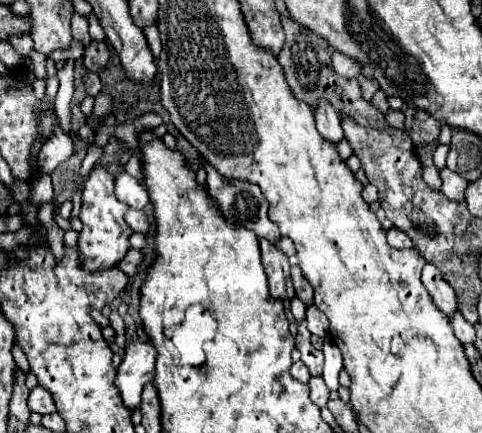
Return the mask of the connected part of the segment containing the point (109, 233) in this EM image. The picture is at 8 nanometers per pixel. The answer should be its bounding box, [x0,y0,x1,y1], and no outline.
[79,168,131,272]

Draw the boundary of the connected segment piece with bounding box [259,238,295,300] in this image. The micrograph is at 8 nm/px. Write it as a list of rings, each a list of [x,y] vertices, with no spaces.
[[[259,238],[259,248],[261,248],[261,262],[267,274],[271,296],[277,300],[291,300],[295,296],[295,290],[291,286],[287,256],[265,238]]]

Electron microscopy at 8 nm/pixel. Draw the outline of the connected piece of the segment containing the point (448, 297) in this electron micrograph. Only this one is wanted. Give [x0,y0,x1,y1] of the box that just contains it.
[423,264,457,318]

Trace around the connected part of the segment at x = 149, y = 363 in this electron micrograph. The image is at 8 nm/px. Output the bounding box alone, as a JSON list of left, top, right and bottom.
[115,340,155,410]

